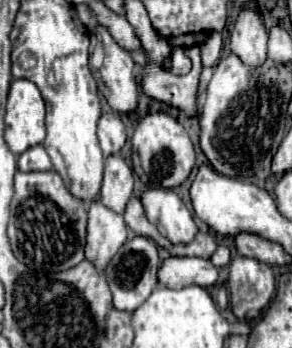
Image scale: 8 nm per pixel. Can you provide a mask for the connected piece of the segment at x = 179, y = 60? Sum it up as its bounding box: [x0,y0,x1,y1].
[171,49,191,75]

